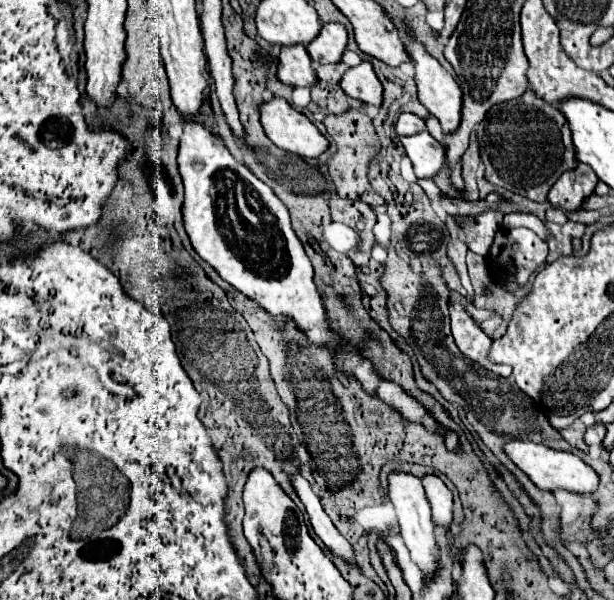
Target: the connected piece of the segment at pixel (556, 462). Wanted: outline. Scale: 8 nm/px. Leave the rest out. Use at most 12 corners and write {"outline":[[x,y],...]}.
{"outline":[[512,439],[504,453],[544,491],[594,493],[578,455]]}

